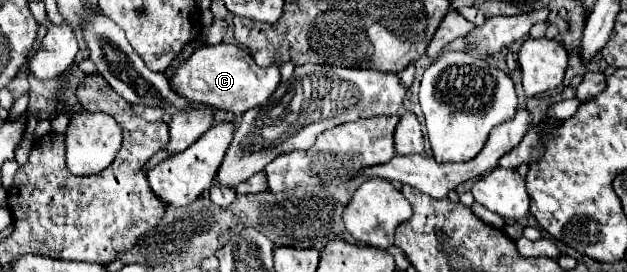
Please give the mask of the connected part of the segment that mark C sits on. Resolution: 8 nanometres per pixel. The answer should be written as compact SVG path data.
M220 43L198 47L184 63L176 67L168 81L176 95L186 97L192 103L210 105L234 115L242 115L244 111L262 105L270 93L276 91L276 85L280 83L280 67L270 65L268 69L260 69L254 65L252 55L248 55L236 43Z

